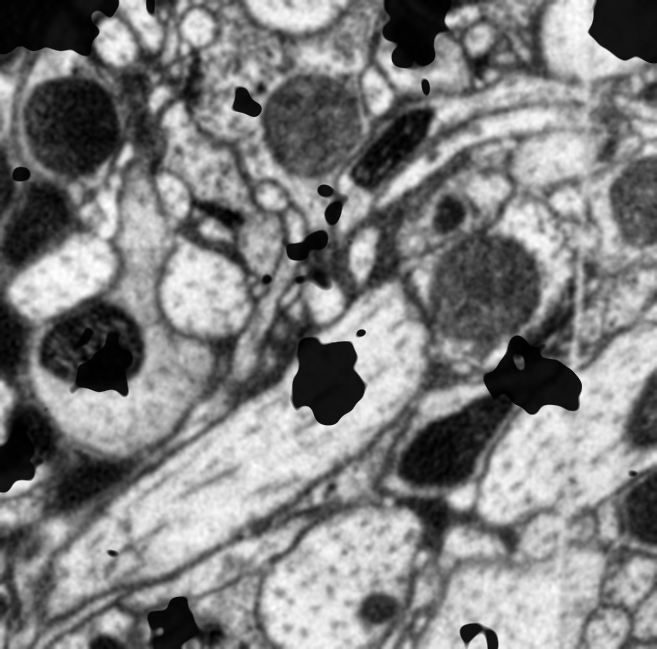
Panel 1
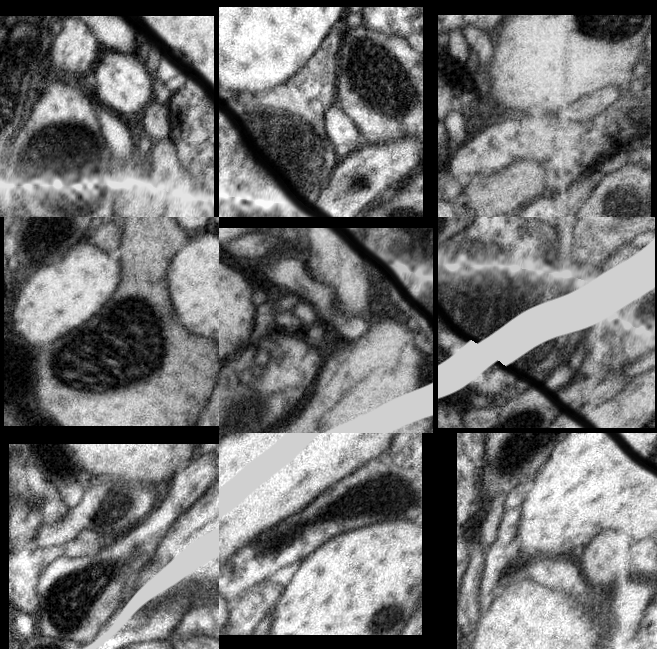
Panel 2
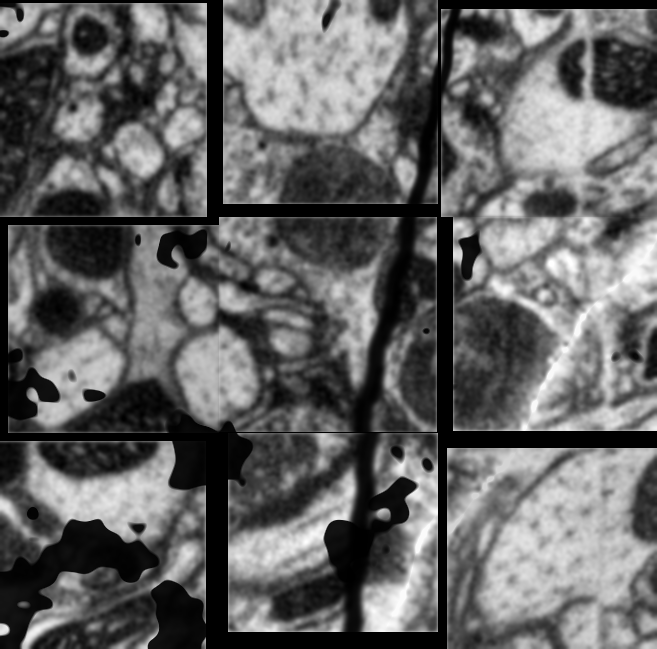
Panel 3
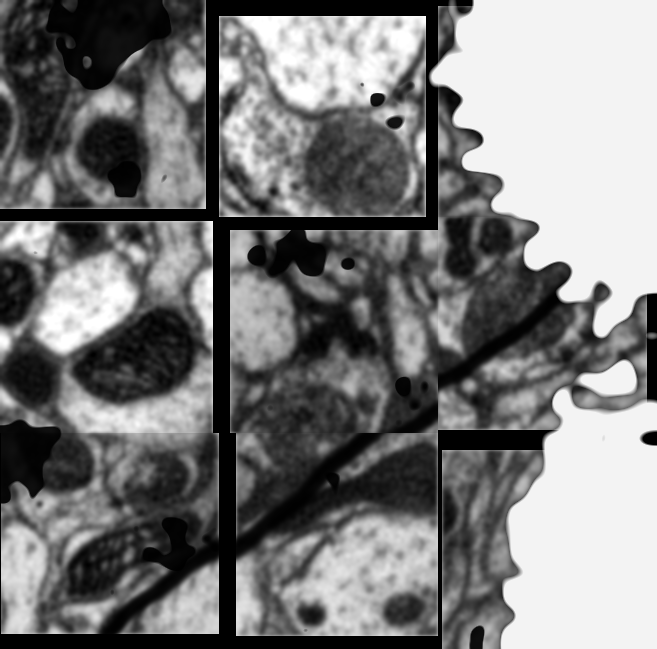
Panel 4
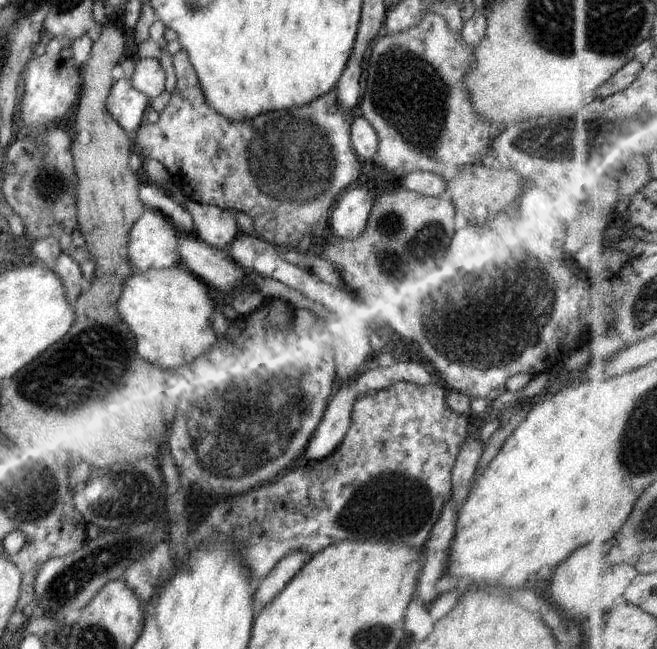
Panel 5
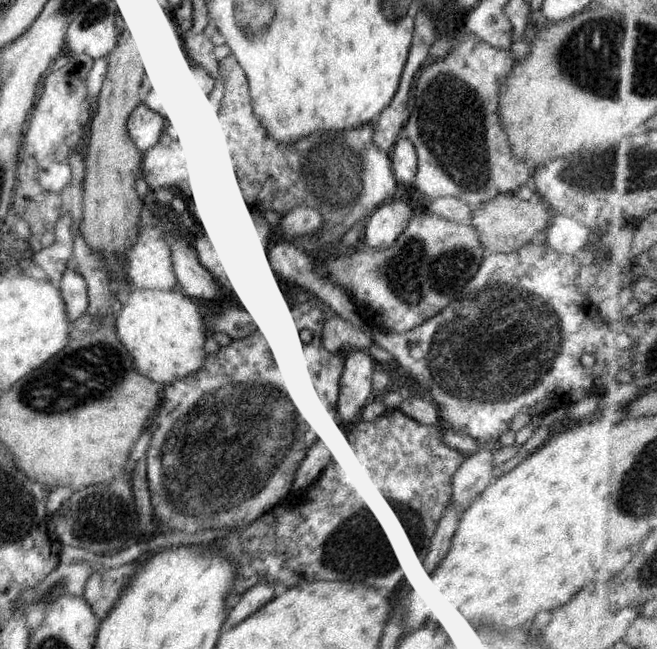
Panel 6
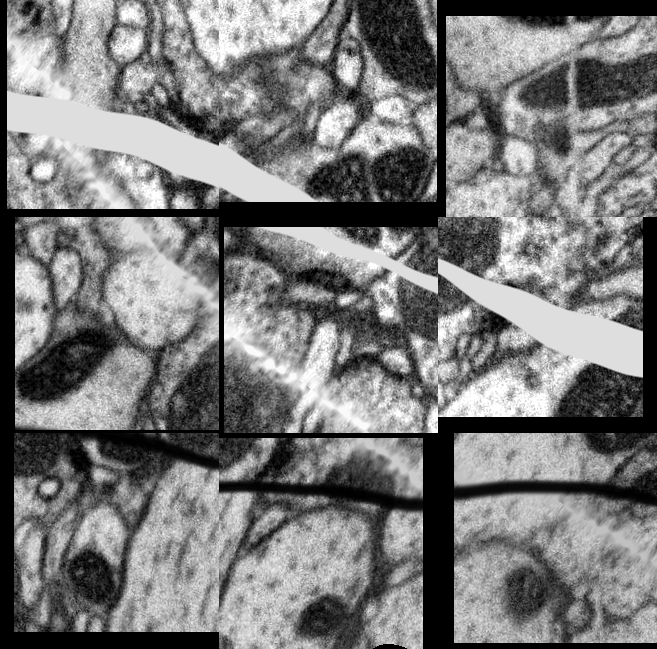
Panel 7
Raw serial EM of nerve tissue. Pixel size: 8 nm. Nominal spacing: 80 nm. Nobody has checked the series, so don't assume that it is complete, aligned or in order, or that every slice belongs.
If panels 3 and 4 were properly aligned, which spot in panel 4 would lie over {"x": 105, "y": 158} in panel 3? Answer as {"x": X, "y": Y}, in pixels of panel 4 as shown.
{"x": 153, "y": 75}

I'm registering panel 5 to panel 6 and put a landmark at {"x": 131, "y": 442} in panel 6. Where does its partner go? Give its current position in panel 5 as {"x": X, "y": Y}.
{"x": 147, "y": 414}

